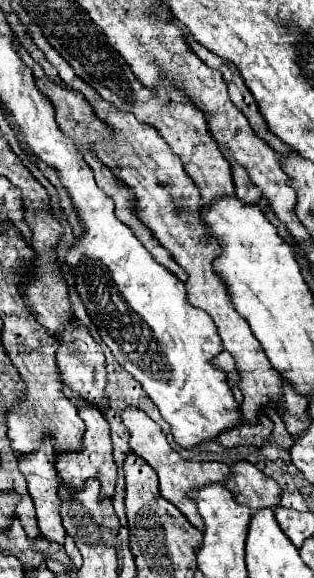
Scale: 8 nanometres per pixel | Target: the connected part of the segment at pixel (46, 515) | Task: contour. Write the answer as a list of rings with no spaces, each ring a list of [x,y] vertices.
[[[45,438],[45,446],[41,446],[41,450],[37,450],[37,454],[29,454],[29,458],[19,458],[19,470],[23,472],[25,480],[27,480],[27,488],[29,494],[35,502],[35,510],[37,510],[37,522],[39,522],[39,530],[41,534],[49,540],[49,542],[57,542],[63,544],[65,542],[65,528],[61,524],[61,500],[59,500],[59,486],[61,480],[57,476],[55,470],[55,454],[53,454],[53,446],[49,446],[49,438]]]

